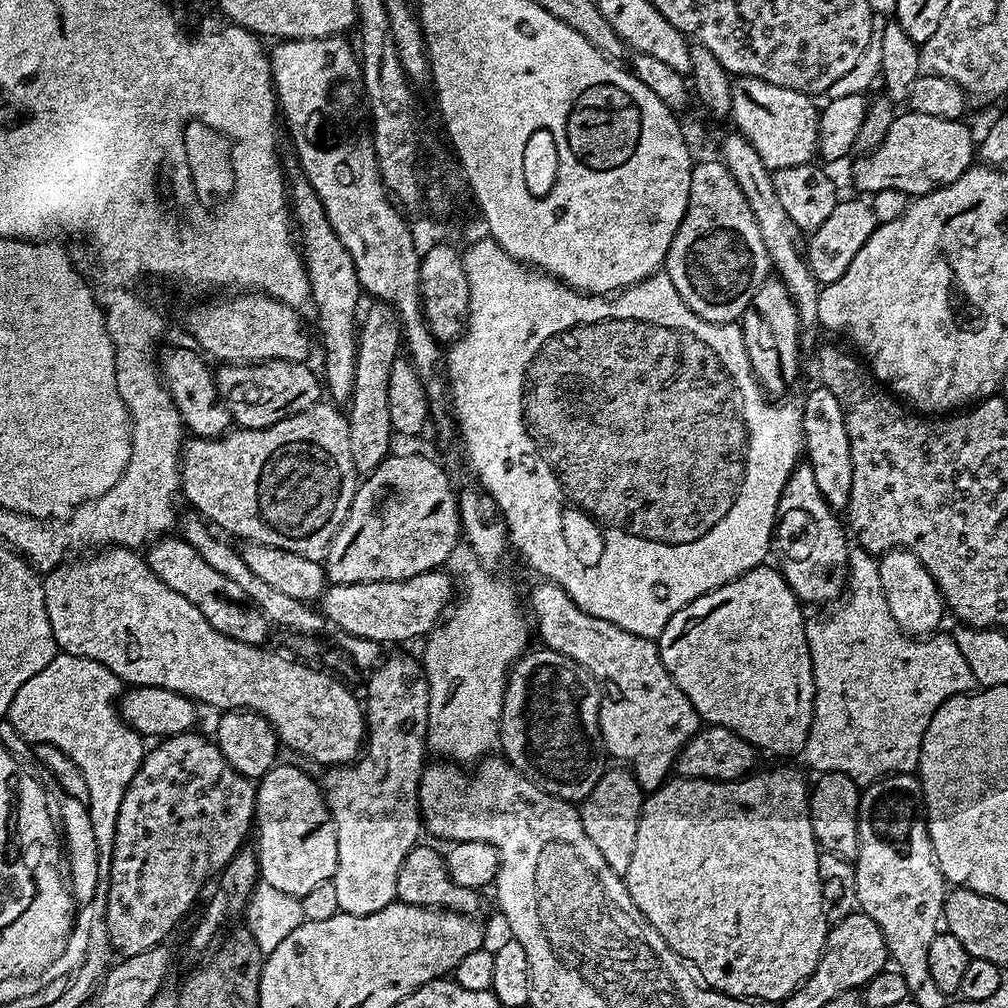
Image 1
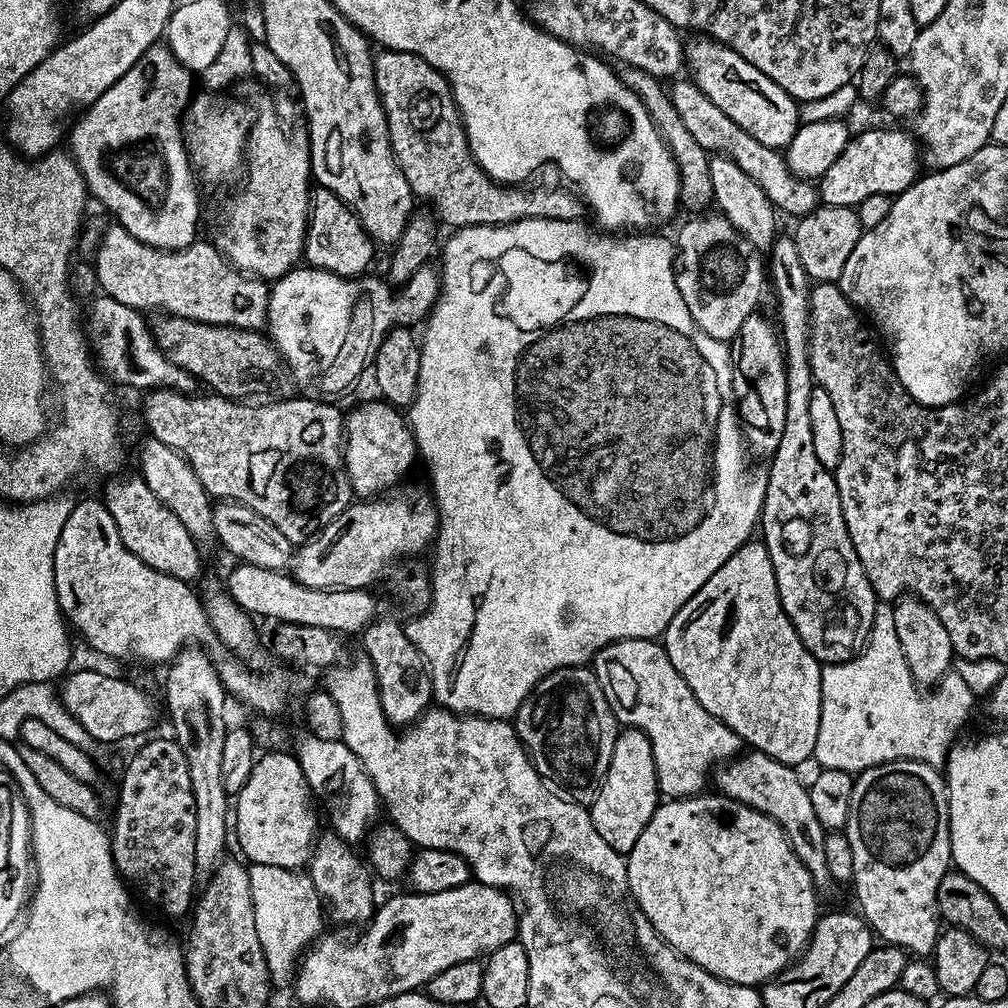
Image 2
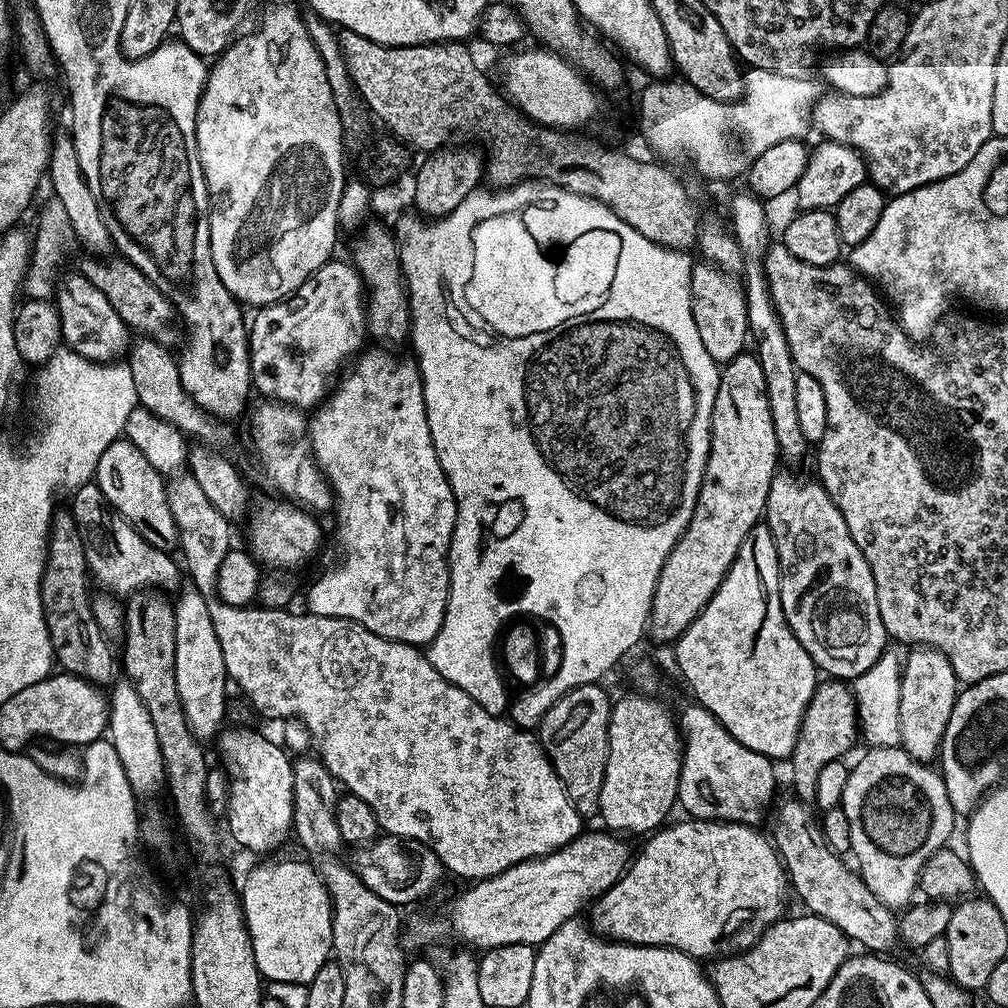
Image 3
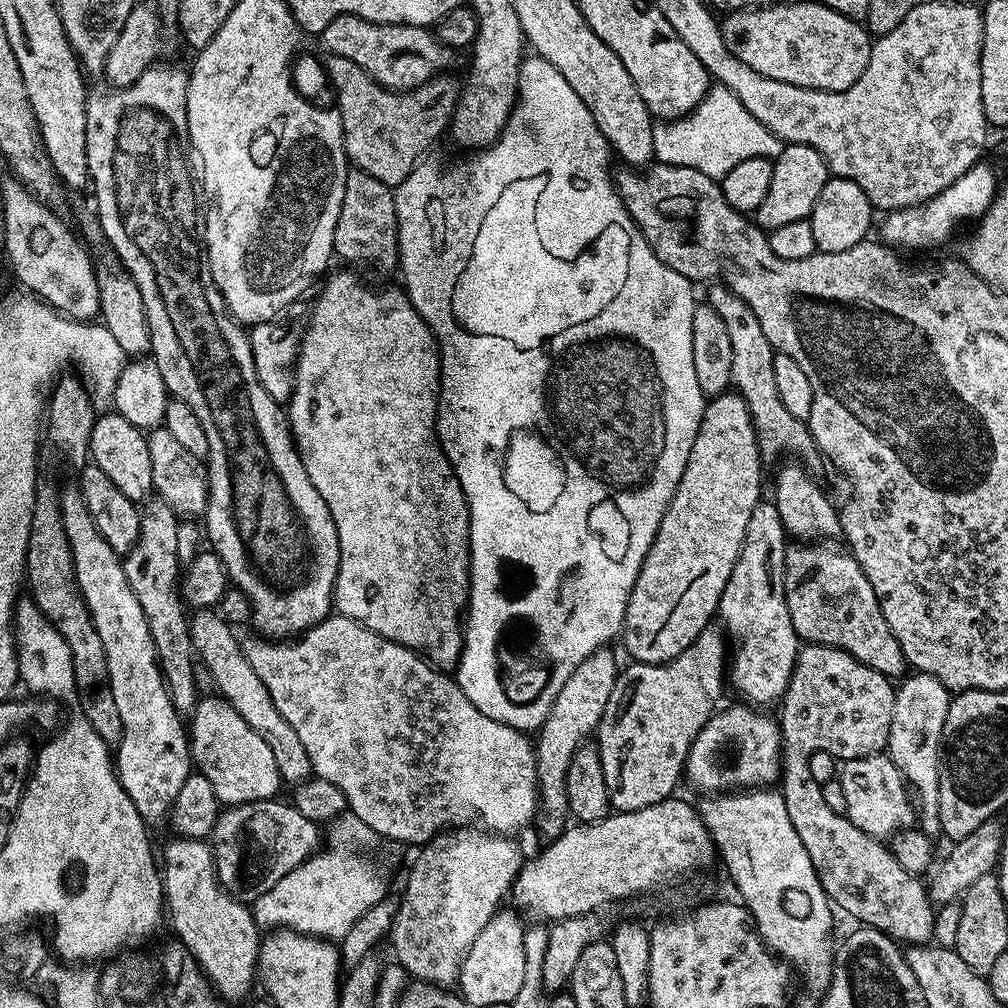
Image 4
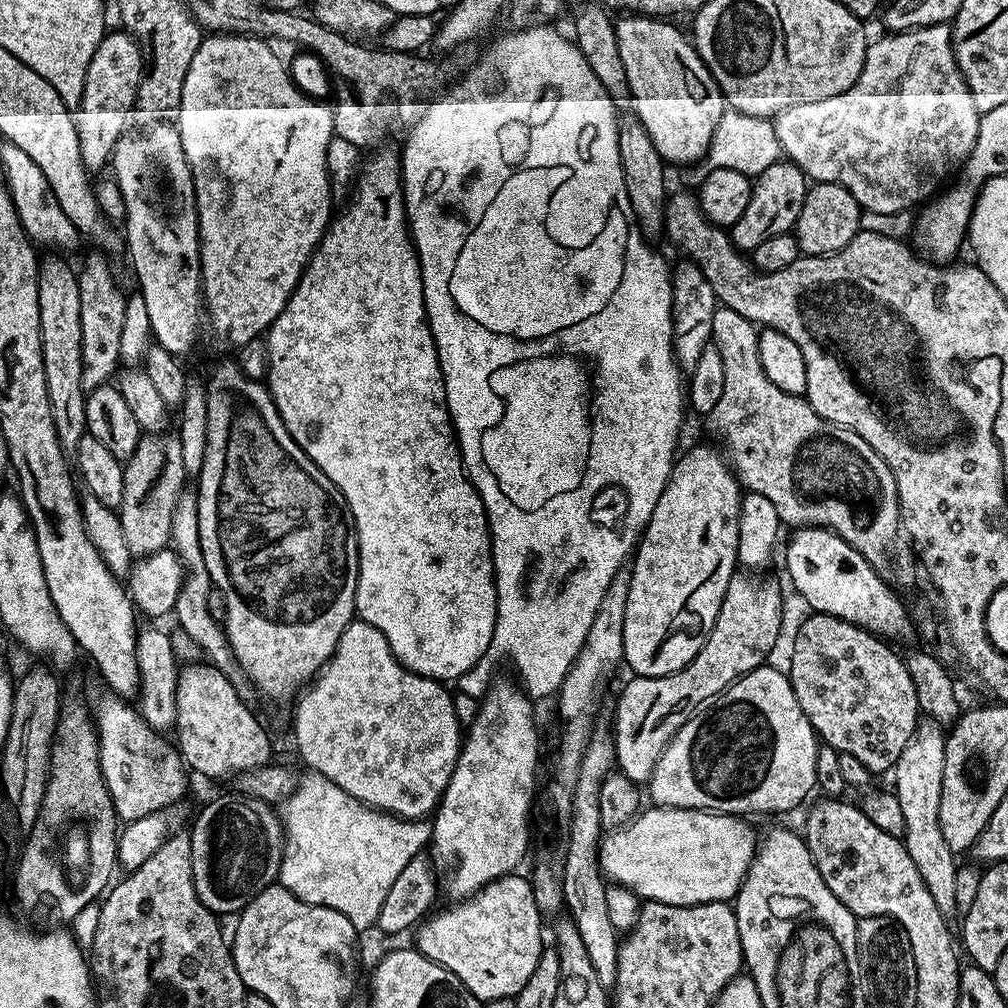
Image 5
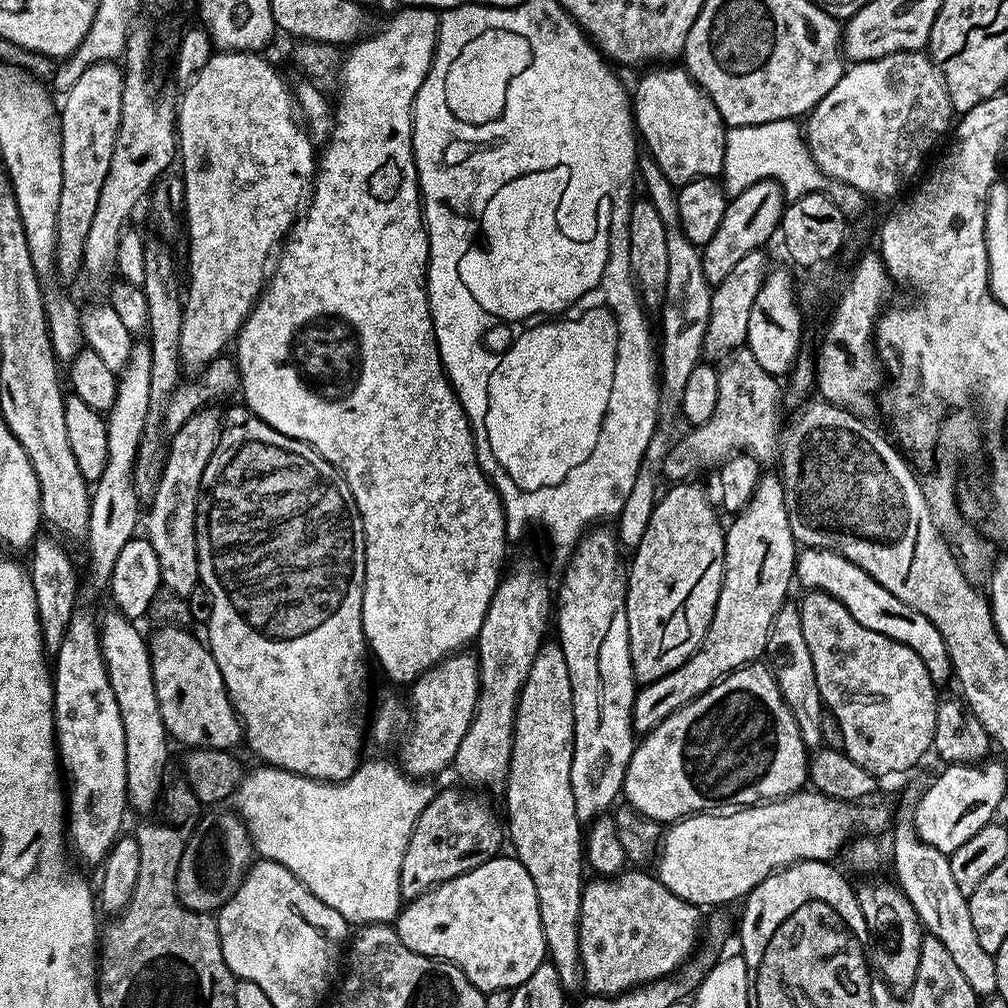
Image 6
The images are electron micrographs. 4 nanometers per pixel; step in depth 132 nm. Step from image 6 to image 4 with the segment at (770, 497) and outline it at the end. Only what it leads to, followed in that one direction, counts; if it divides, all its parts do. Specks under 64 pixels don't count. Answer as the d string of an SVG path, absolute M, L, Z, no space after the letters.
M709 626L678 658L665 664L629 663L629 668L619 673L614 690L610 690L610 702L600 719L598 747L602 758L602 770L610 794L610 802L616 812L633 812L669 799L686 772L688 751L696 735L717 711L720 695L726 688L726 636L719 627Z

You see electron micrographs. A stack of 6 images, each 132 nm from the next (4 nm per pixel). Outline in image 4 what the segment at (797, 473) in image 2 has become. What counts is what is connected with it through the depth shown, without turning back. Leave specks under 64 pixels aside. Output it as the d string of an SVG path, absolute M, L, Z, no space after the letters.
M792 542L784 549L784 601L790 610L790 622L801 641L810 644L825 644L849 652L858 662L878 670L889 678L905 675L904 652L898 646L874 594L874 586L866 578L862 566L836 542Z

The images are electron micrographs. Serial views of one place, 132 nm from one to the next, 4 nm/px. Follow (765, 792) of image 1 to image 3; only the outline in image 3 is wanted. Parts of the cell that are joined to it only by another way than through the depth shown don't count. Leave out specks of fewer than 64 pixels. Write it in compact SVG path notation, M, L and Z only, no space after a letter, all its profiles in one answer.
M683 819L653 831L645 839L649 840L644 844L644 853L637 860L635 857L624 869L624 875L595 901L591 927L609 940L676 948L693 958L719 958L745 952L760 941L760 935L771 924L785 915L784 899L790 896L790 885L780 853L775 843L751 824Z

